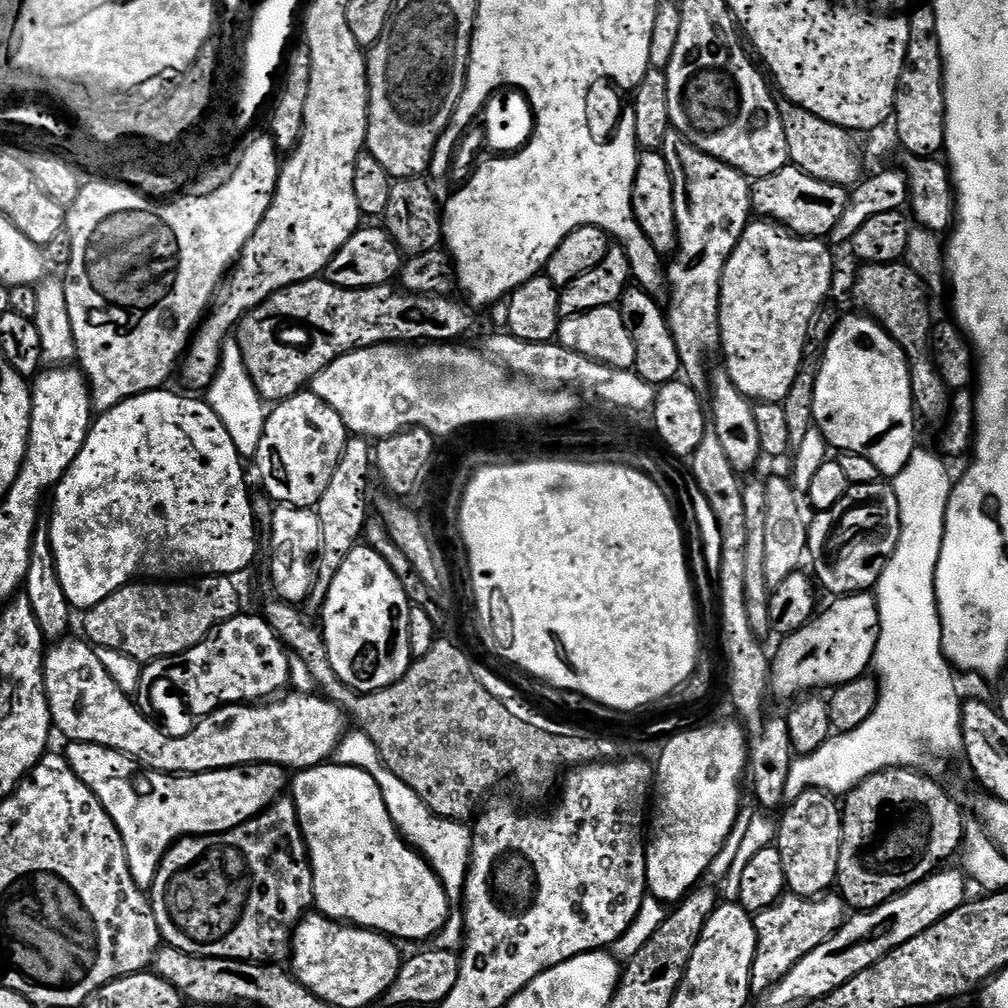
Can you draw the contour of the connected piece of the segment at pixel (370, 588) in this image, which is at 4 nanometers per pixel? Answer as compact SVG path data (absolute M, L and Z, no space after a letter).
M364 547L351 548L337 563L340 565L335 565L330 590L322 609L322 631L334 674L338 674L338 678L342 678L342 682L346 682L346 686L350 686L355 692L382 690L398 682L398 678L406 674L414 659L410 642L413 601L408 601L408 592L404 589L399 574L392 569L391 562L382 553Z

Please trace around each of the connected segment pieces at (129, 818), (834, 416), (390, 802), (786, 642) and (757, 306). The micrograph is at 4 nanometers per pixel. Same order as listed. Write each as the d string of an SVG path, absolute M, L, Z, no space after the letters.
M69 743L67 747L69 766L78 778L82 778L82 782L86 782L86 786L90 786L98 802L102 802L106 814L110 814L114 826L118 826L118 834L122 834L122 842L126 846L126 862L130 862L130 874L137 886L145 890L151 889L162 858L177 840L185 836L216 836L219 832L234 830L275 804L285 795L290 784L289 773L276 764L242 764L239 768L213 772L173 774L145 768L137 760L131 760L126 754L106 746Z
M867 314L848 316L832 329L828 343L822 349L824 361L819 361L814 386L813 425L824 435L829 449L837 453L853 452L870 458L878 466L881 477L891 478L902 474L902 466L910 462L912 453L918 447L916 441L917 408L912 400L909 360L903 347L880 323Z
M352 730L344 735L336 747L334 760L337 764L349 764L352 768L361 768L372 775L382 790L386 810L390 810L390 818L400 835L432 865L436 875L444 881L449 897L459 897L464 890L464 879L468 876L468 863L472 860L472 828L458 820L443 820L441 816L435 816L430 806L418 798L414 789L385 766L374 742L370 742L365 732Z
M871 591L854 592L851 596L841 596L831 602L833 604L825 612L823 609L813 616L806 626L779 641L780 649L777 650L776 656L774 652L770 660L770 692L773 697L796 698L801 694L812 694L820 690L816 688L831 690L846 682L854 682L873 667L880 637L880 610L876 605L875 595Z
M760 218L755 222L749 223L747 230L744 231L742 238L738 242L738 246L730 254L730 258L726 262L726 270L722 274L722 286L720 287L720 348L722 353L724 352L724 362L726 364L724 366L729 378L738 386L741 394L747 396L749 400L779 404L784 401L786 394L790 394L790 386L794 386L794 378L798 378L800 369L806 363L804 347L806 349L809 347L812 325L818 313L825 307L824 299L832 292L832 275L835 274L836 268L832 265L831 250L833 251L823 239L798 236L775 222Z

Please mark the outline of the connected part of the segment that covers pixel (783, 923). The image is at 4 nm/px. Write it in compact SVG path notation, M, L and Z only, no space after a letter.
M785 894L774 906L755 913L757 954L750 970L751 991L756 994L769 992L814 946L826 942L839 930L846 919L846 905L838 894L823 898L809 898Z

